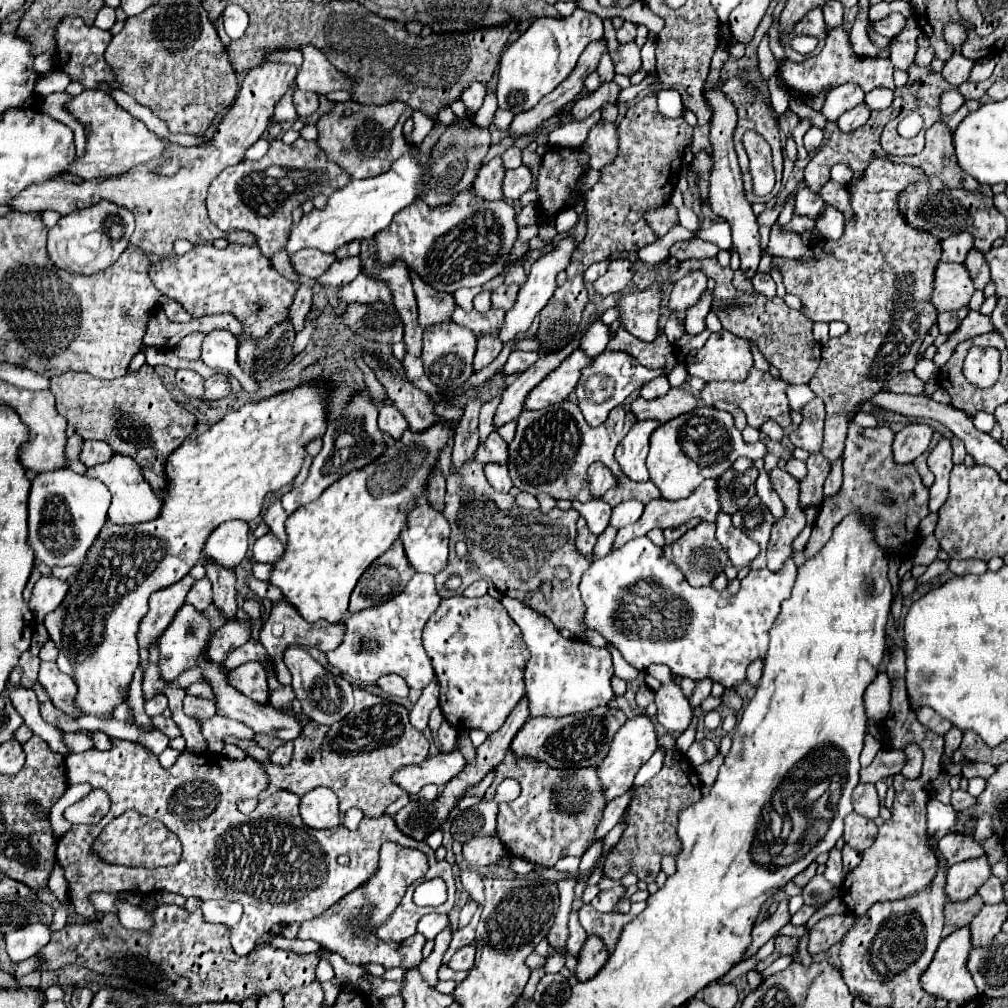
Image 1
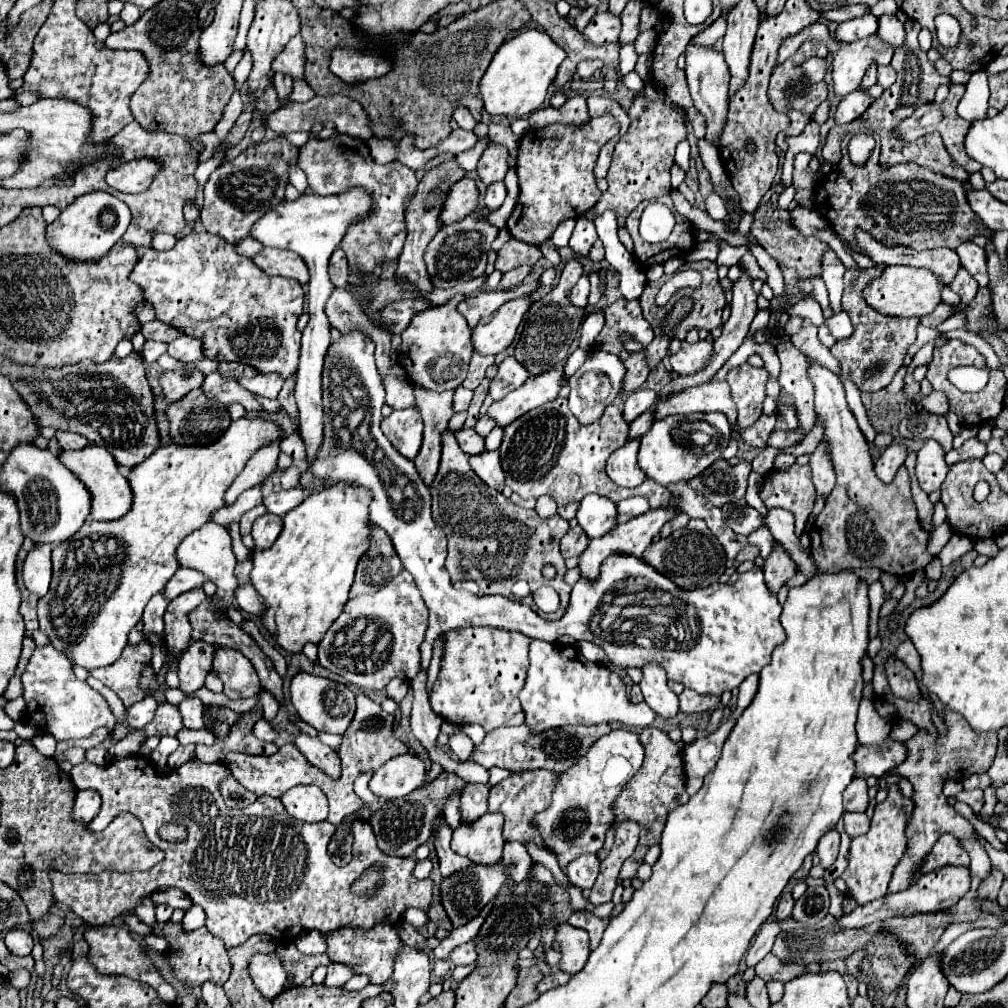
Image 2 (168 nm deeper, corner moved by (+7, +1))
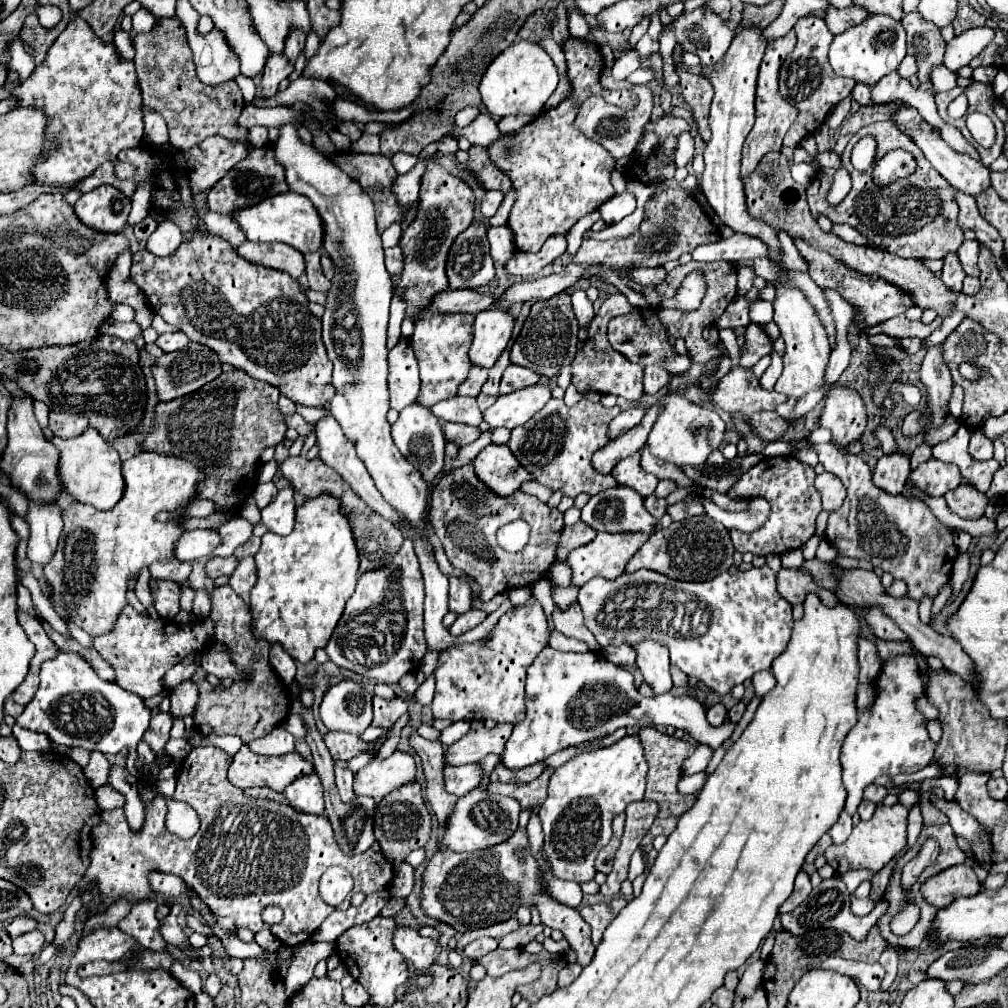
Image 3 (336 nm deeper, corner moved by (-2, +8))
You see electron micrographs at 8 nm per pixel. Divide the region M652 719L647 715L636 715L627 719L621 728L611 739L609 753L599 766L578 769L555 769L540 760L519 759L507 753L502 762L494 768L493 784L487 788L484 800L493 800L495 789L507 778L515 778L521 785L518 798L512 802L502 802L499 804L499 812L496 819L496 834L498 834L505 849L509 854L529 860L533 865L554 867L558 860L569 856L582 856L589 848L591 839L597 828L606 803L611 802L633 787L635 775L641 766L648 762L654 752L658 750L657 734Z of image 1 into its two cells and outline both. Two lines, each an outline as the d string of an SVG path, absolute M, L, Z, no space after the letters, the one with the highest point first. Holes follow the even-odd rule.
M636 715L634 718L627 719L621 728L611 739L609 753L599 766L596 767L596 775L599 785L603 789L603 795L606 803L611 802L618 796L621 796L633 787L635 775L639 772L641 766L648 762L654 752L658 750L657 734L652 719L647 715Z
M507 753L502 762L494 768L493 784L487 788L484 800L493 800L495 789L507 778L515 778L521 785L518 798L512 802L499 804L496 819L496 834L498 834L509 854L529 860L533 865L554 867L558 860L569 856L582 856L589 848L591 839L597 828L606 802L603 789L599 785L596 767L578 769L555 769L540 760L519 759Z

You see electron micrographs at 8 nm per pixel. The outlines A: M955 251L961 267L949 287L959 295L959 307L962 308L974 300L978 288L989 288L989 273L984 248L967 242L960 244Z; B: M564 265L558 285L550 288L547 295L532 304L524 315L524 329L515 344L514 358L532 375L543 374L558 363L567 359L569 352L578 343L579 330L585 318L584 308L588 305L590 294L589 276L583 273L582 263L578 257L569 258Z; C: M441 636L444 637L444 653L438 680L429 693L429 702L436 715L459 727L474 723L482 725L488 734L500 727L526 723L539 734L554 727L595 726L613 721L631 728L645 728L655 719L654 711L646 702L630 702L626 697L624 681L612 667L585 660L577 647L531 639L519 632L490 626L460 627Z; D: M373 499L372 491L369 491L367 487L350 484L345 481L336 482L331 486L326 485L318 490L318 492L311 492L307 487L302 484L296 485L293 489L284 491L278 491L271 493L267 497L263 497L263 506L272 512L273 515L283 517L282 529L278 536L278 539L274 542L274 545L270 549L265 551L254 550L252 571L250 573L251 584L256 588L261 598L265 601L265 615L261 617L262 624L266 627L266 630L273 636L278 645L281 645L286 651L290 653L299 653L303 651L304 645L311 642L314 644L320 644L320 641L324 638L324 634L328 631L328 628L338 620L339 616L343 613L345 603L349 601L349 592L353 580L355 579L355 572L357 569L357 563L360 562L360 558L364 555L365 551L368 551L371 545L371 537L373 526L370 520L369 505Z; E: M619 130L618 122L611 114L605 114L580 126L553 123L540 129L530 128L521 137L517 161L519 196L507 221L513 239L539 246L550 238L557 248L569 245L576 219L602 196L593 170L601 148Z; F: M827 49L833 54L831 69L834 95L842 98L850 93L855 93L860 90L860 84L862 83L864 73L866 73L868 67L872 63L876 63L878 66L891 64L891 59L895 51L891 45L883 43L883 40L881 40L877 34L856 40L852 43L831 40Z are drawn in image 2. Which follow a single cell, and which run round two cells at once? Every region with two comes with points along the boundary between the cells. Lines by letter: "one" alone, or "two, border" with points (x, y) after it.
A: two, border (961, 267), (968, 272), (979, 287)
B: two, border (583, 274), (577, 279), (569, 293), (569, 300), (576, 306), (583, 308)
C: two, border (531, 639), (528, 643), (528, 665), (524, 683), (518, 692), (525, 722)
D: two, border (310, 491), (295, 507), (288, 510), (282, 516)
E: two, border (575, 219), (573, 217), (566, 218), (551, 233), (550, 237)
F: one

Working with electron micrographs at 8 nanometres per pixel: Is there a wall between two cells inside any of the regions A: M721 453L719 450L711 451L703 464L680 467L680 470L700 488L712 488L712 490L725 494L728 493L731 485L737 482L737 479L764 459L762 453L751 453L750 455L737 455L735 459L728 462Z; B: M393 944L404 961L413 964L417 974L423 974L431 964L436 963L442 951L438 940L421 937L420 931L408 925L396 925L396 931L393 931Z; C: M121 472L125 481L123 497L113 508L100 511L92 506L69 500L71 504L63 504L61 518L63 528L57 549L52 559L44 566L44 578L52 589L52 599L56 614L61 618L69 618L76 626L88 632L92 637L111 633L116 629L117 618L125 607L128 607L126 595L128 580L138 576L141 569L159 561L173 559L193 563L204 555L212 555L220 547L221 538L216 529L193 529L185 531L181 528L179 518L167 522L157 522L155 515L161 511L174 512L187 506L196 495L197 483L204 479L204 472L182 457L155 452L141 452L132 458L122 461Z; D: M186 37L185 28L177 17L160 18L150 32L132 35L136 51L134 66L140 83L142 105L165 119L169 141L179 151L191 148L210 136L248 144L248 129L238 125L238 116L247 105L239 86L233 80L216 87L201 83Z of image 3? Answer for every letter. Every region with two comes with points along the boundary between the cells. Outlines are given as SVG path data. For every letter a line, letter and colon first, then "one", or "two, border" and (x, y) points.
A: one
B: one
C: two, border (186, 531), (174, 543), (172, 548), (174, 556)
D: one

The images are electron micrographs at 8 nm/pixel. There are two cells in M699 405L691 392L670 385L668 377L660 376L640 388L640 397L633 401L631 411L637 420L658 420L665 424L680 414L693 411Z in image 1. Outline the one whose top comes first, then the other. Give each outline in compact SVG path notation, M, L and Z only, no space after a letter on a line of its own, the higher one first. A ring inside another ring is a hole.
M655 377L655 379L640 388L640 397L644 398L644 400L655 400L655 398L660 398L660 396L667 394L671 388L668 377Z
M672 387L667 394L655 400L637 397L630 405L630 410L633 411L637 420L658 420L660 424L665 424L680 414L693 411L698 405L699 399L691 392Z

